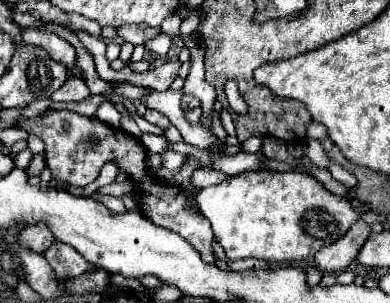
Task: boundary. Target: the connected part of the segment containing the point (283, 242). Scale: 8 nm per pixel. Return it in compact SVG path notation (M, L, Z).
M267 169L227 177L219 185L201 189L197 193L195 201L197 201L199 209L203 211L203 215L209 219L217 241L221 243L227 259L231 259L231 261L247 259L247 257L275 261L275 263L313 259L313 255L321 247L331 245L337 239L341 239L347 233L347 229L363 213L371 211L369 207L355 207L351 201L329 193L317 179L313 179L307 173L299 173L299 171L279 173L279 171L267 171Z

